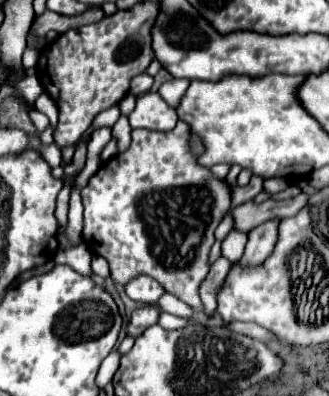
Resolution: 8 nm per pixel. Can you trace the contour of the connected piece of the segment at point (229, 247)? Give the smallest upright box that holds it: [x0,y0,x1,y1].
[222,229,246,263]

